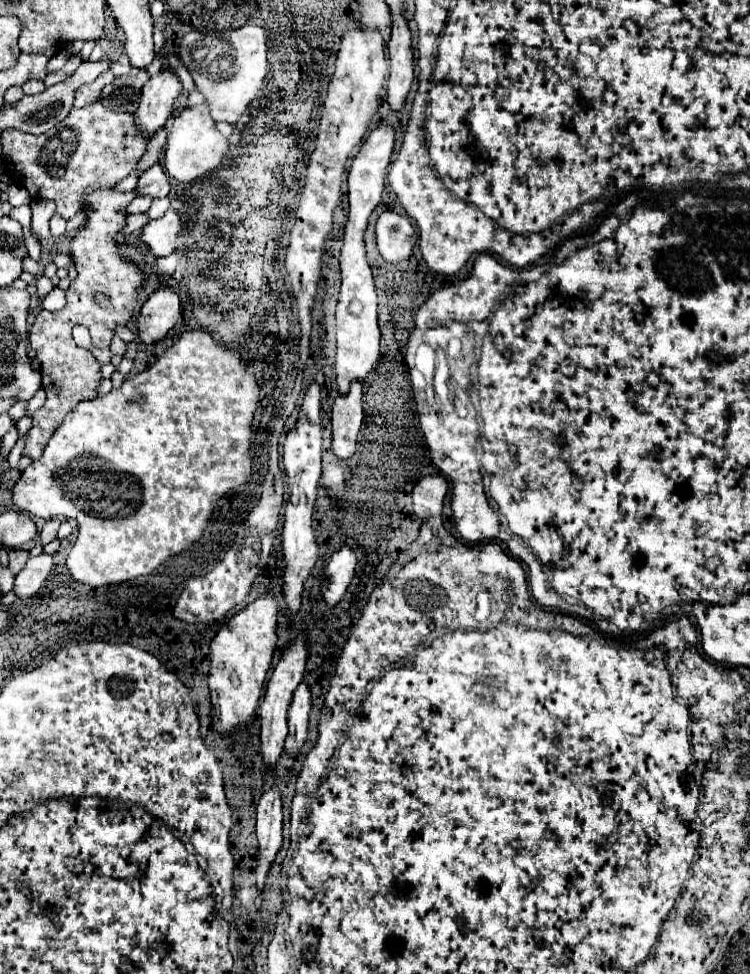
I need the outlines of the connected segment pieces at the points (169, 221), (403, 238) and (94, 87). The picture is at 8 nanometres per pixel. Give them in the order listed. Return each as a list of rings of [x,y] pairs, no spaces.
[[[170,207],[160,219],[150,221],[142,229],[140,241],[144,241],[156,257],[166,257],[176,251],[178,235],[182,233],[182,229],[184,229],[182,217]]]
[[[386,211],[376,221],[376,245],[384,261],[398,263],[412,255],[416,243],[416,229],[408,217]]]
[[[106,71],[102,75],[98,75],[92,83],[86,83],[86,85],[80,85],[78,91],[76,91],[76,99],[74,99],[74,107],[86,107],[90,103],[96,103],[100,101],[100,95],[102,95],[102,89],[114,81],[114,73],[112,71]]]

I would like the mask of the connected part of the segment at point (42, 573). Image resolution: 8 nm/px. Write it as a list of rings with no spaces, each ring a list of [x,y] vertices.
[[[38,555],[38,557],[30,557],[26,567],[16,575],[16,583],[14,583],[14,591],[18,597],[34,597],[38,595],[40,587],[44,585],[44,581],[48,579],[48,569],[52,573],[52,555]]]

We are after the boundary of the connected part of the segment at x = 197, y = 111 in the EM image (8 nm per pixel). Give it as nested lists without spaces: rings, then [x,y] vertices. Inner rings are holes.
[[[208,99],[204,104],[184,109],[174,119],[166,141],[164,167],[168,177],[182,183],[192,183],[198,181],[198,177],[218,169],[222,161],[230,157],[230,137],[234,133],[238,133],[234,125],[230,125],[228,121],[216,121],[210,117]]]

